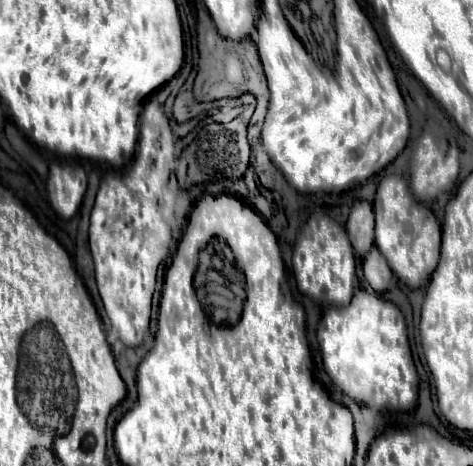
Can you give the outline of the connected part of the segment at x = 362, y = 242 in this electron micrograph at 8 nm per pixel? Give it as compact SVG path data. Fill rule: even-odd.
M355 201L351 207L351 215L347 219L347 233L353 249L359 257L363 257L373 247L373 229L375 229L375 213L369 201Z

